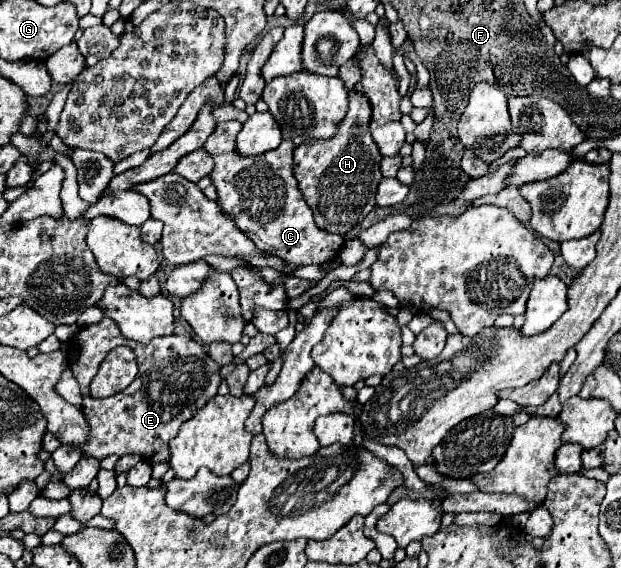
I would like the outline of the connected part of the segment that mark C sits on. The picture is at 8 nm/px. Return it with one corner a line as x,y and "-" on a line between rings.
239,121
217,123
215,131
203,145
203,149
215,159
211,179
217,187
217,203
221,209
235,219
241,231
251,235
259,249
281,257
287,263
285,273
297,265
319,265
335,259
343,247
343,237
327,233
315,225
313,213
309,211
293,175
293,143
287,143
285,139
273,151
255,157
241,157
239,151
235,151
235,139
239,131

